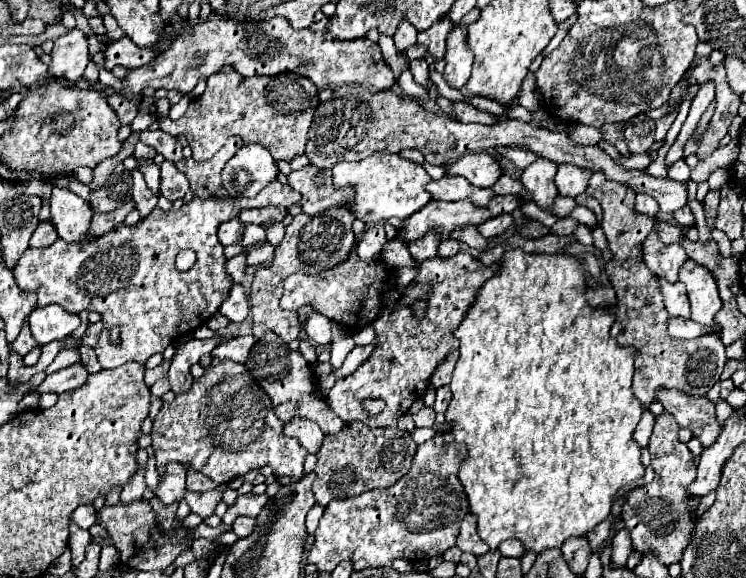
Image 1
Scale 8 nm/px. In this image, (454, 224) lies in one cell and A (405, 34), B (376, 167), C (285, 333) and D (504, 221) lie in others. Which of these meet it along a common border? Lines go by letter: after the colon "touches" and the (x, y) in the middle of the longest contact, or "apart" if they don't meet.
A: apart
B: touches (417, 210)
C: apart
D: touches (493, 217)

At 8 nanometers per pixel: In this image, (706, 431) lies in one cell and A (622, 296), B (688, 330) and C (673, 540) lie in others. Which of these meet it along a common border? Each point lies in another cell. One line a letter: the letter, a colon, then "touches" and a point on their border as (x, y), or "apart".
A: touches (677, 389)
B: apart
C: touches (673, 417)

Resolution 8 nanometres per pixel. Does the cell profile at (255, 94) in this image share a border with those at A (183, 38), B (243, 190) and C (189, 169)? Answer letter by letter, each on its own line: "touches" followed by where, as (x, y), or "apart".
A: touches (265, 75)
B: touches (263, 147)
C: touches (219, 148)

